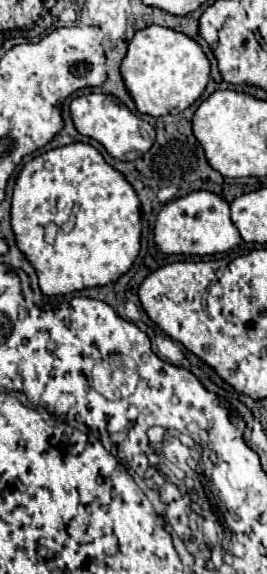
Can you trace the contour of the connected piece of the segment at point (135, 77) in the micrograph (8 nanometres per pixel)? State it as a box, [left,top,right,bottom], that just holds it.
[119,25,209,117]

